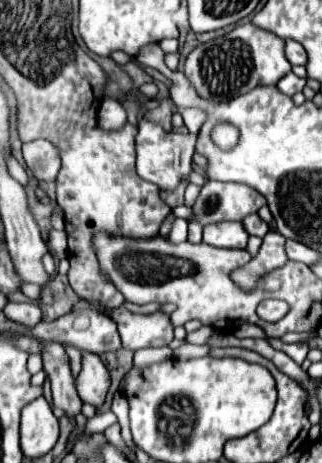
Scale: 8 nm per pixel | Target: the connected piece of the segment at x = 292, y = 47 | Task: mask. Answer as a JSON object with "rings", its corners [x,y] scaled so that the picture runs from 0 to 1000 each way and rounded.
{"rings":[[[891,86],[885,91],[885,125],[898,130],[898,138],[947,138],[947,108],[935,104],[929,91],[916,86]]]}

